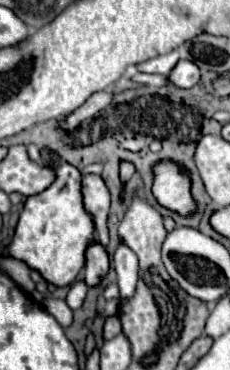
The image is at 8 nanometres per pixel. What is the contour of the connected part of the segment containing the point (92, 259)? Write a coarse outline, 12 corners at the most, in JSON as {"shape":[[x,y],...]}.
{"shape":[[100,243],[86,251],[86,285],[108,273],[108,253]]}

